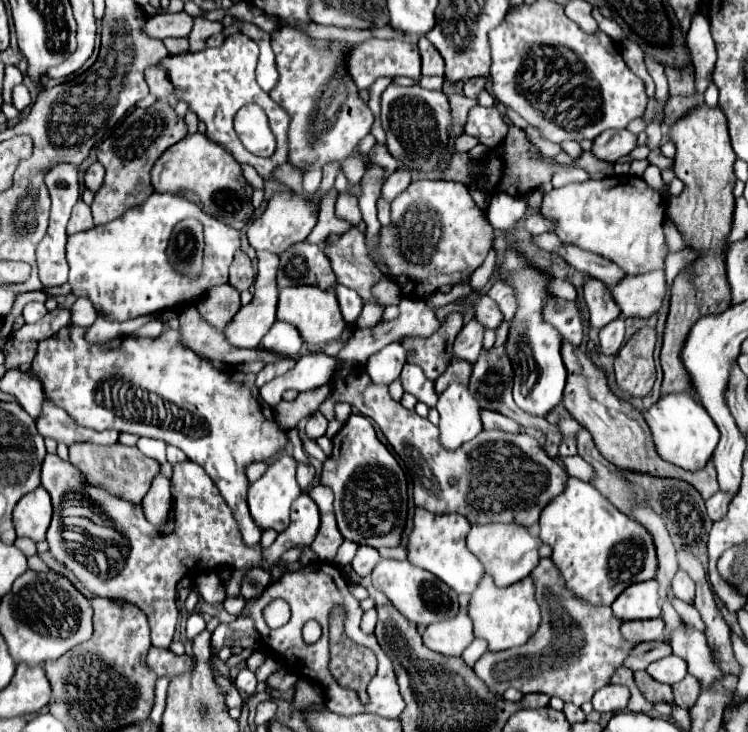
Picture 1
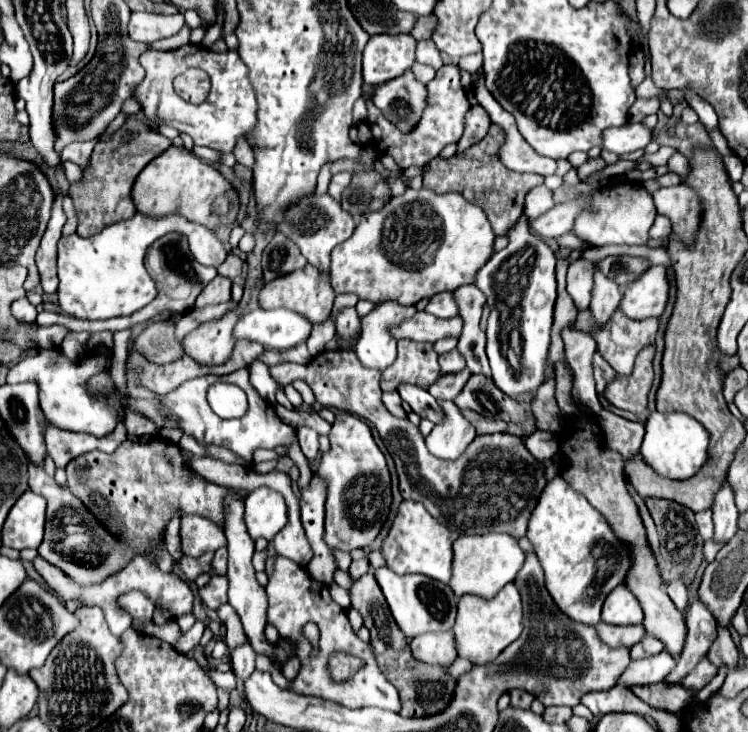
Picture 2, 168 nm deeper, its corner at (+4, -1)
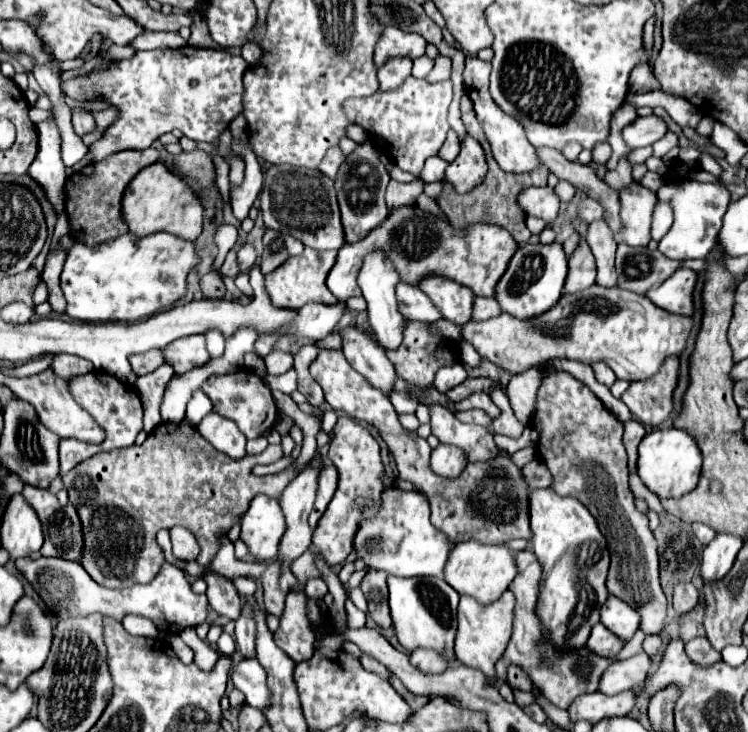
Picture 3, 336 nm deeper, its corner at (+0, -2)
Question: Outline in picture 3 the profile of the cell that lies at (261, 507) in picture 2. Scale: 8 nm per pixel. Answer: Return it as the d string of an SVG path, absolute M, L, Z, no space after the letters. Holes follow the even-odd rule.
M256 495L250 509L242 517L240 539L248 545L250 553L258 561L274 559L278 555L280 539L286 531L286 519L278 499L268 495Z

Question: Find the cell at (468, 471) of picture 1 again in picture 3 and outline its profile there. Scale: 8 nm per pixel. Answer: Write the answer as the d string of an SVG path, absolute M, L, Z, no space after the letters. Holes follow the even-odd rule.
M320 349L316 361L310 365L310 375L316 383L322 381L324 399L332 409L340 409L356 419L366 419L374 425L390 447L390 453L398 467L398 477L402 481L410 481L416 491L426 495L432 509L432 523L440 531L446 531L450 543L460 541L482 541L486 545L506 543L510 539L526 539L530 541L530 485L526 483L522 469L512 461L512 457L500 449L488 461L468 463L466 469L456 479L438 477L430 469L430 445L416 431L408 431L400 425L398 415L380 389L376 389L364 375L360 375L346 361L340 349Z

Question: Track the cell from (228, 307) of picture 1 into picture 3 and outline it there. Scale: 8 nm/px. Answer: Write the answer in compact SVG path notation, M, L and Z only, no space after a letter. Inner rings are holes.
M210 271L200 279L200 289L208 299L224 299L226 287L222 283L222 275L218 271Z

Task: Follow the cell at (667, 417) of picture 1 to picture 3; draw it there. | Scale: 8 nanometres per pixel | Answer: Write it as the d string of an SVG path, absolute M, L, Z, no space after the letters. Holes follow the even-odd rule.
M656 427L654 431L644 435L638 451L638 475L652 493L660 497L682 497L698 485L700 469L702 469L702 453L688 431L678 427L668 429Z

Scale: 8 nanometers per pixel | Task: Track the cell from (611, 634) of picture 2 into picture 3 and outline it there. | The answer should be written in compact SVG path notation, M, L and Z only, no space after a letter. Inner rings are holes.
M602 623L594 625L592 633L590 633L590 639L586 643L590 647L590 651L594 651L596 655L602 655L602 657L614 657L622 647L624 647L624 641L620 637L616 637L614 633L610 633Z

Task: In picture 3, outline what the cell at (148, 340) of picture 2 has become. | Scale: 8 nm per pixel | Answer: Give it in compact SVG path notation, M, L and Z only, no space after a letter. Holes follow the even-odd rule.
M150 349L146 353L130 357L130 365L136 375L146 375L146 373L154 371L156 367L160 367L162 363L164 363L164 355L160 349Z

